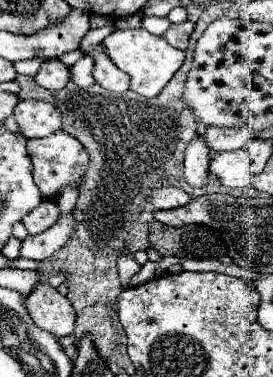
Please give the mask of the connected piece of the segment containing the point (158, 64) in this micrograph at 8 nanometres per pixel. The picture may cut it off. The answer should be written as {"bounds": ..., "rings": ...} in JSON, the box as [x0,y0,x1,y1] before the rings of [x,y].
{"bounds":[104,28,184,98],"rings":[[[144,28],[136,30],[114,30],[104,38],[104,48],[110,60],[126,74],[130,74],[130,88],[144,98],[154,98],[162,92],[162,88],[172,80],[178,68],[184,64],[184,52],[170,46],[162,36],[154,36]]]}

